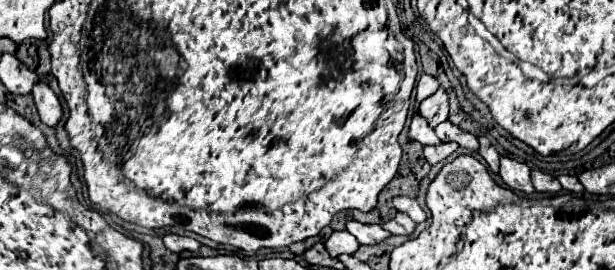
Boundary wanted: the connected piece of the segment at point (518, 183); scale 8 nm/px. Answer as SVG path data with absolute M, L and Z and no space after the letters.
M502 158L500 160L500 178L514 192L524 192L528 196L534 194L534 186L530 182L530 168L522 162Z

